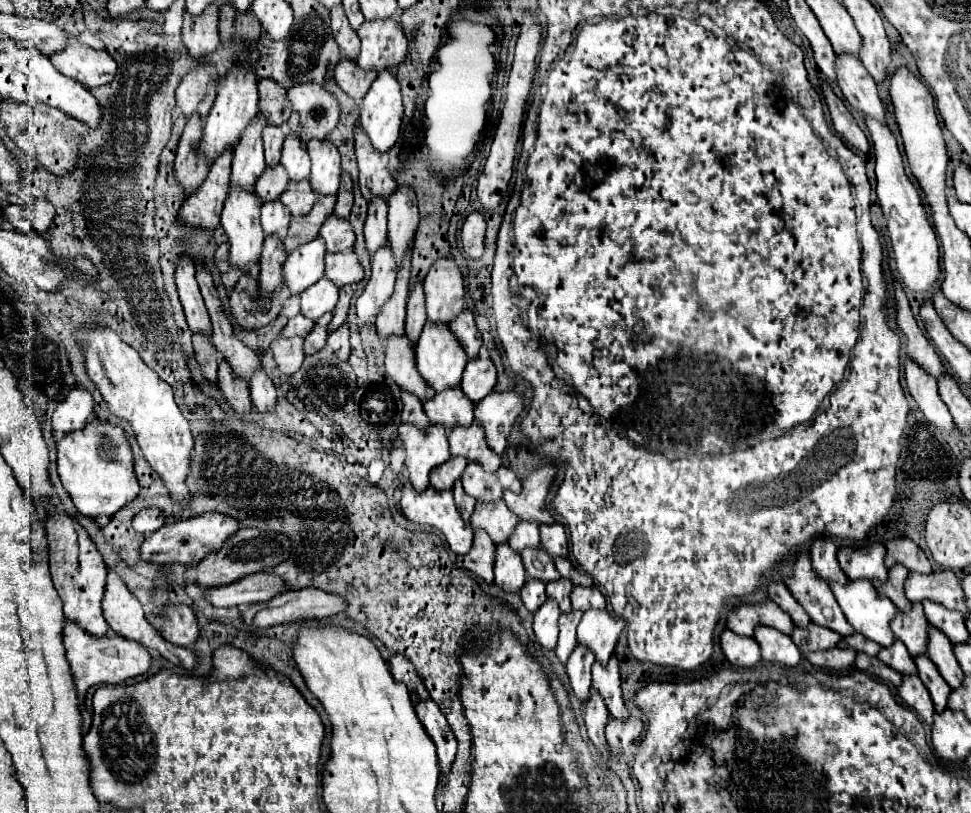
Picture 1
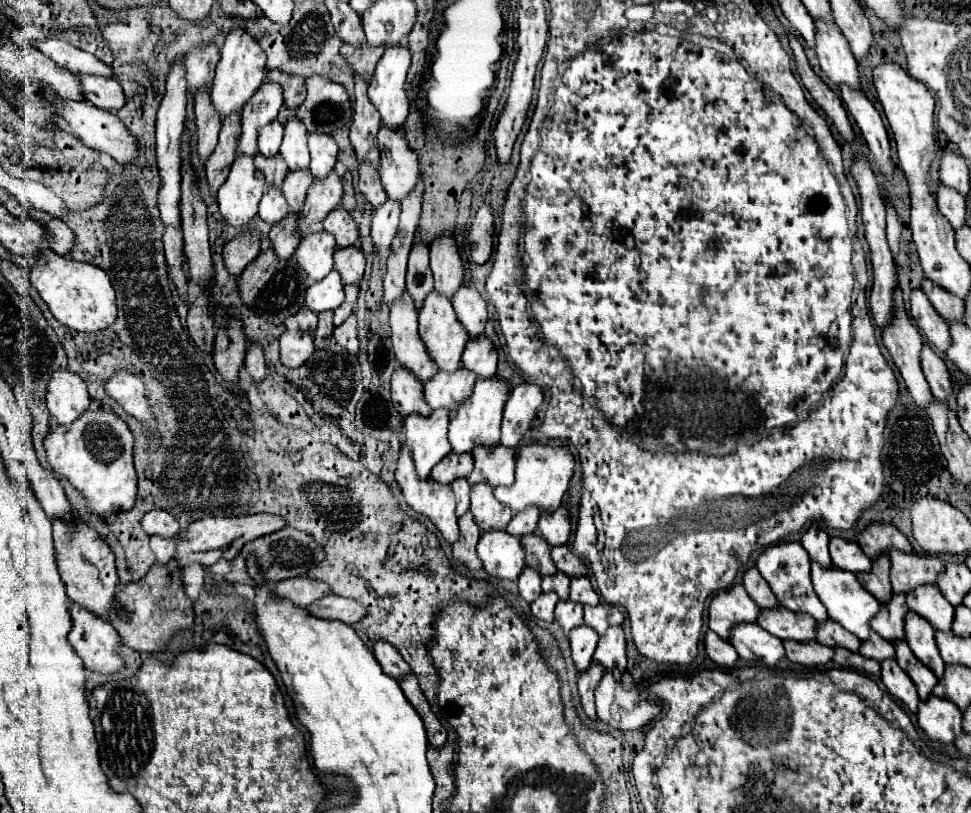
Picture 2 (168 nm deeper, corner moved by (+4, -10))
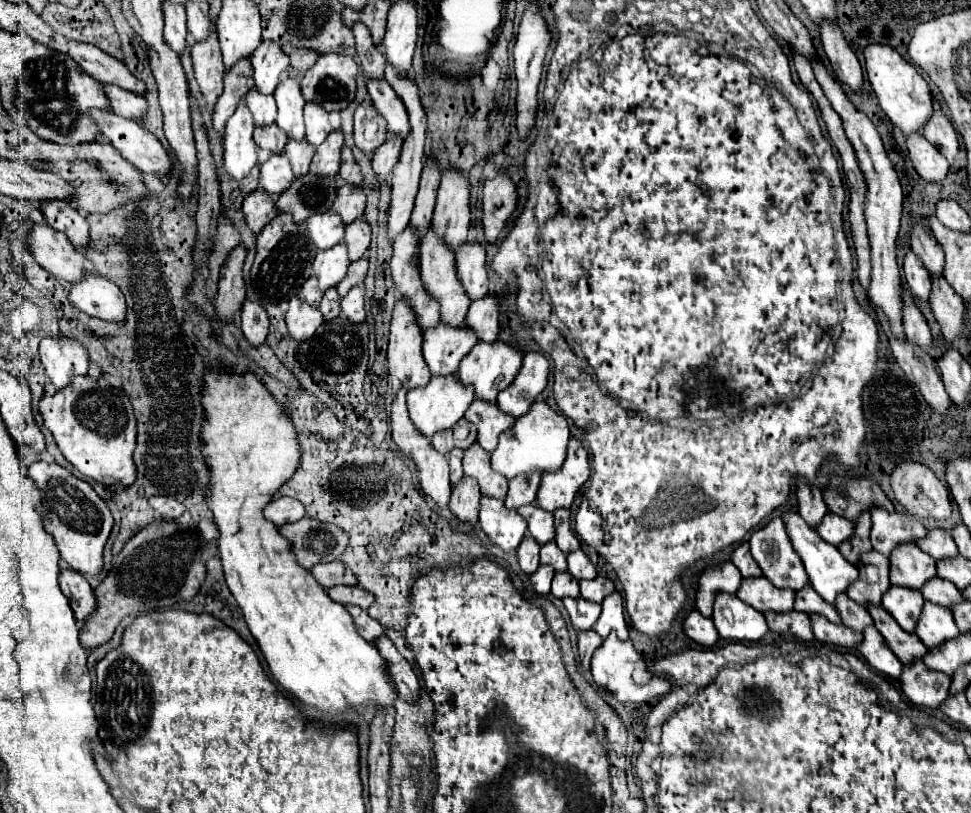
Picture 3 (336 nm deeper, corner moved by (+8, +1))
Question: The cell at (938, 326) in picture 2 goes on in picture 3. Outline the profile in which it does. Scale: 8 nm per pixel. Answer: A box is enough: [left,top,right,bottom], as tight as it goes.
[903,251,931,303]

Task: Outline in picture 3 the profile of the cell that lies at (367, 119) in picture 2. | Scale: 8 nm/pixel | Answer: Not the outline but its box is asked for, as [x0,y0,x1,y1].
[353,23,385,81]

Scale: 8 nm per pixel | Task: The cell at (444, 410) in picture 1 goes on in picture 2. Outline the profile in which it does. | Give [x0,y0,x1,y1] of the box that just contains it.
[425,368,477,412]

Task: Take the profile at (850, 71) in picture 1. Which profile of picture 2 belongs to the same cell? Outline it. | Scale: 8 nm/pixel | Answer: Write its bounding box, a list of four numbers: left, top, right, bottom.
[815,20,861,90]

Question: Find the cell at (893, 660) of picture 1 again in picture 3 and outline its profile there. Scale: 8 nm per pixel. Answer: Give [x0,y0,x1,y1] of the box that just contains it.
[837,595,873,633]

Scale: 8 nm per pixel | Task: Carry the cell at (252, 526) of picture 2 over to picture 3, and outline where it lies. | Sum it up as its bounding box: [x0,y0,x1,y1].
[263,497,305,527]

